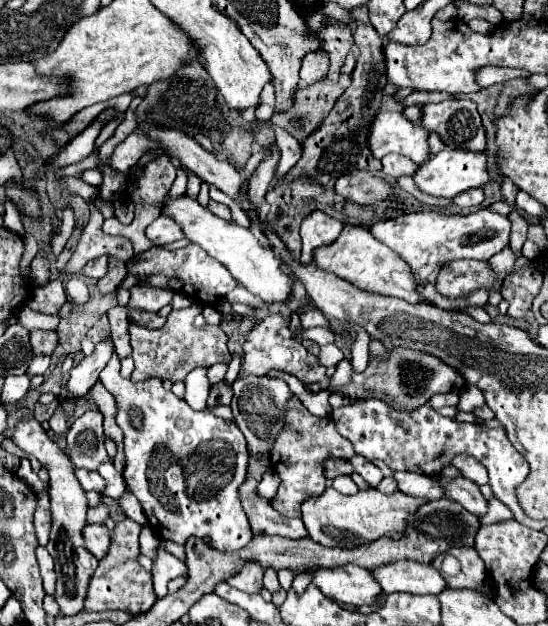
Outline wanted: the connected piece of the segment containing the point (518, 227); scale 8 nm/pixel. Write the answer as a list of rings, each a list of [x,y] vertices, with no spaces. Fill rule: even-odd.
[[[514,209],[510,215],[510,221],[512,221],[512,237],[510,237],[510,247],[512,251],[516,251],[520,255],[520,249],[526,241],[526,233],[528,233],[528,223],[526,219],[520,215],[518,209]]]

